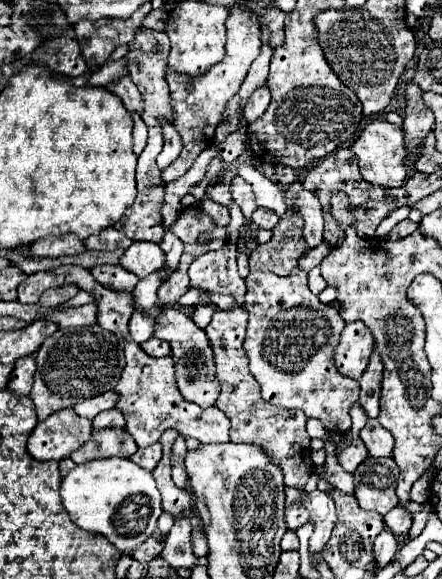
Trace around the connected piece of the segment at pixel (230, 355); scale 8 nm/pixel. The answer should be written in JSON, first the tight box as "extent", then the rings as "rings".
{"extent":[205,306,313,486],"rings":[[[235,306],[231,310],[217,310],[213,314],[213,320],[205,328],[211,346],[215,350],[217,380],[221,384],[217,408],[223,410],[231,420],[231,442],[247,442],[265,448],[275,458],[275,462],[281,464],[287,486],[305,486],[313,472],[309,436],[305,432],[307,418],[305,414],[301,414],[301,410],[289,412],[285,408],[271,406],[261,398],[257,380],[249,374],[247,358],[243,350],[247,318],[249,312],[243,306]]]}

